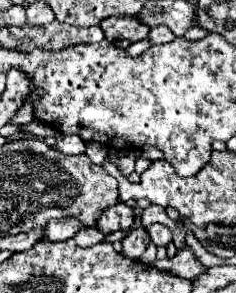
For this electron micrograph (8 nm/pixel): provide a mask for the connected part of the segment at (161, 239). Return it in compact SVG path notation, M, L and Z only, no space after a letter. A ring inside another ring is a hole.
M161 223L151 225L151 227L147 229L147 233L149 233L149 237L151 237L151 241L153 241L155 245L167 247L167 245L173 241L173 233L169 231L169 227L165 227L165 225L161 225Z

